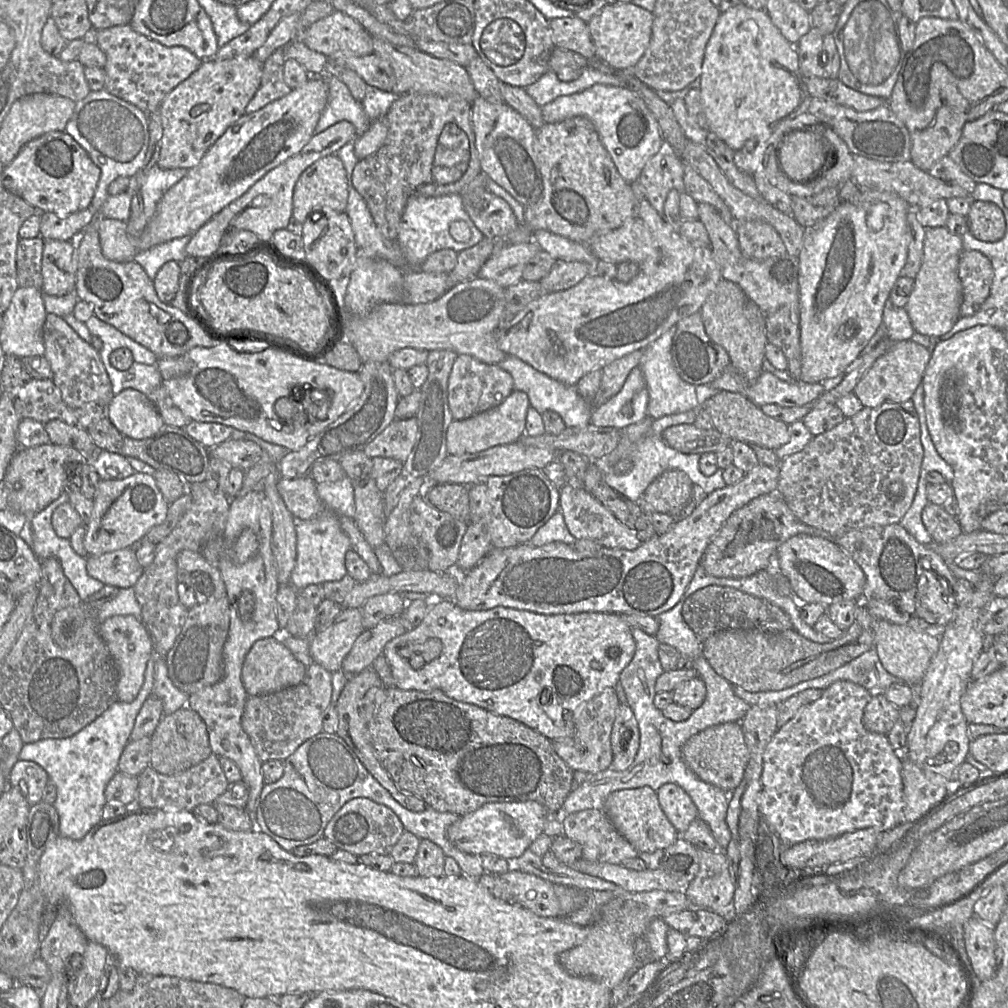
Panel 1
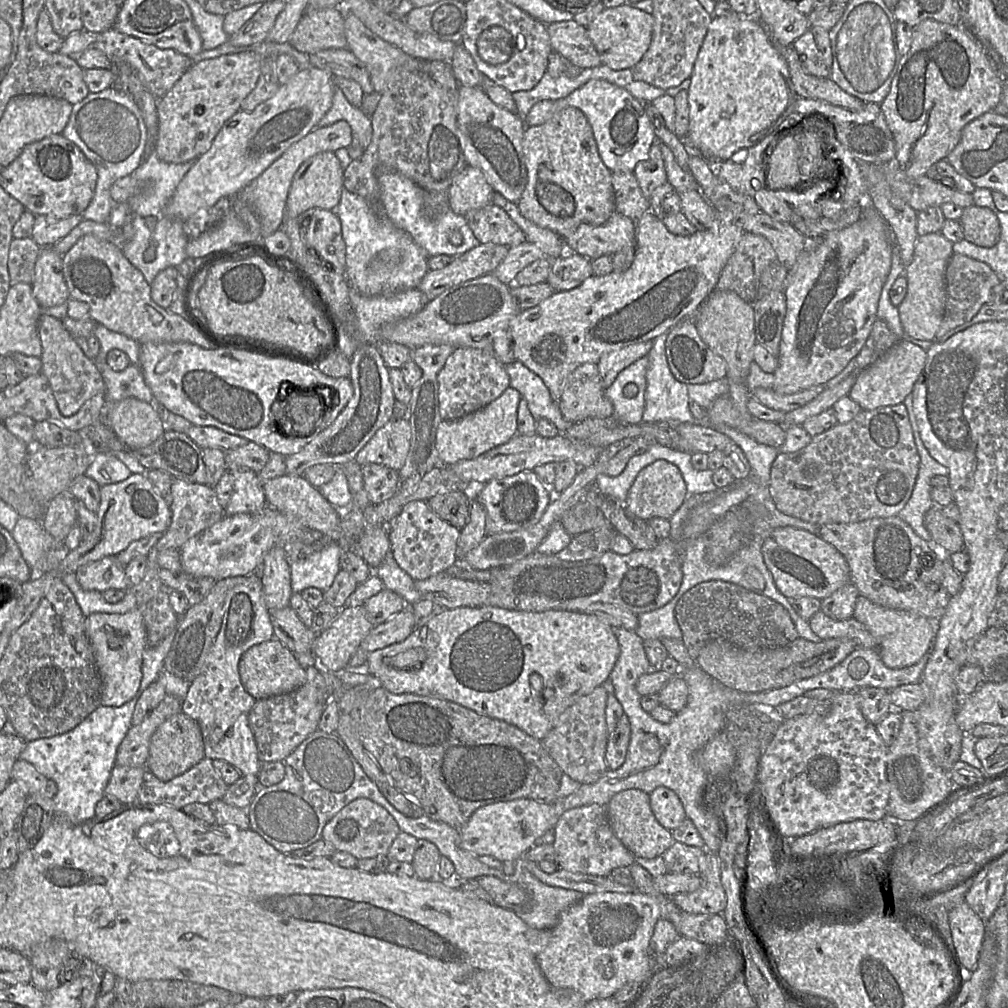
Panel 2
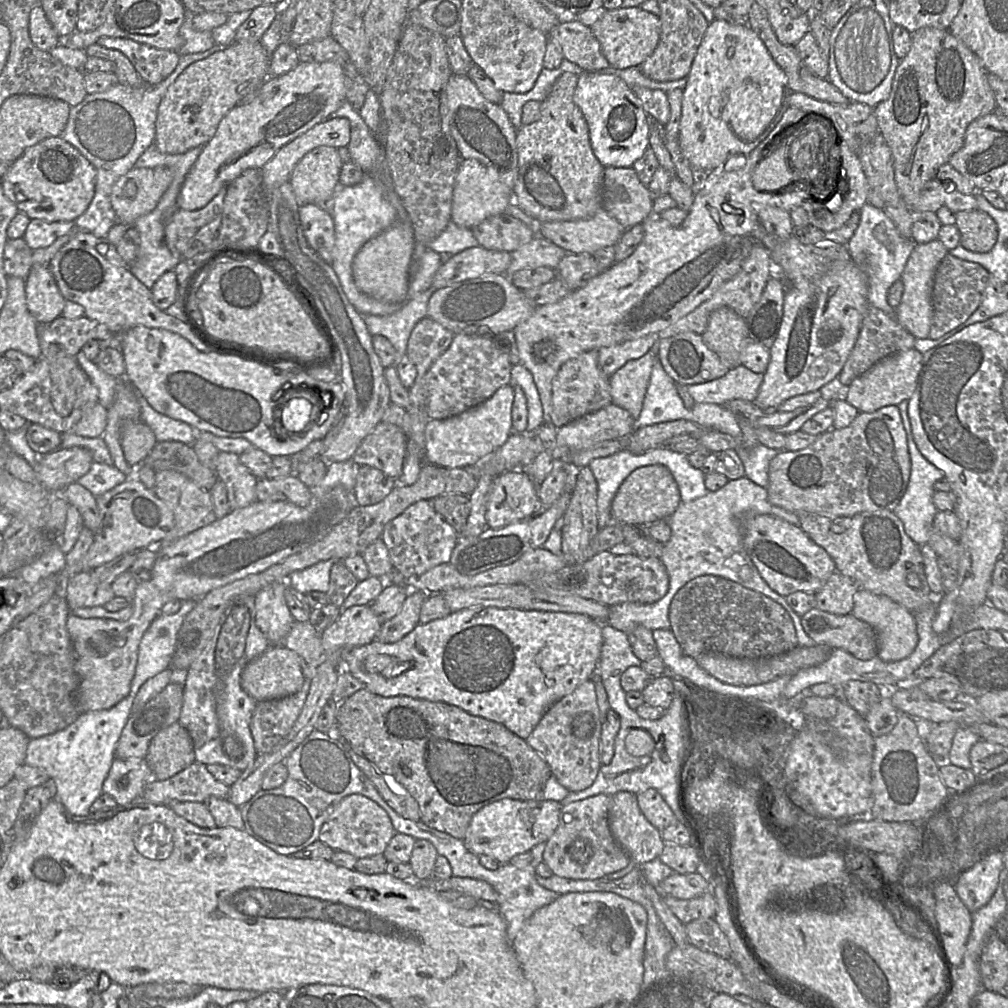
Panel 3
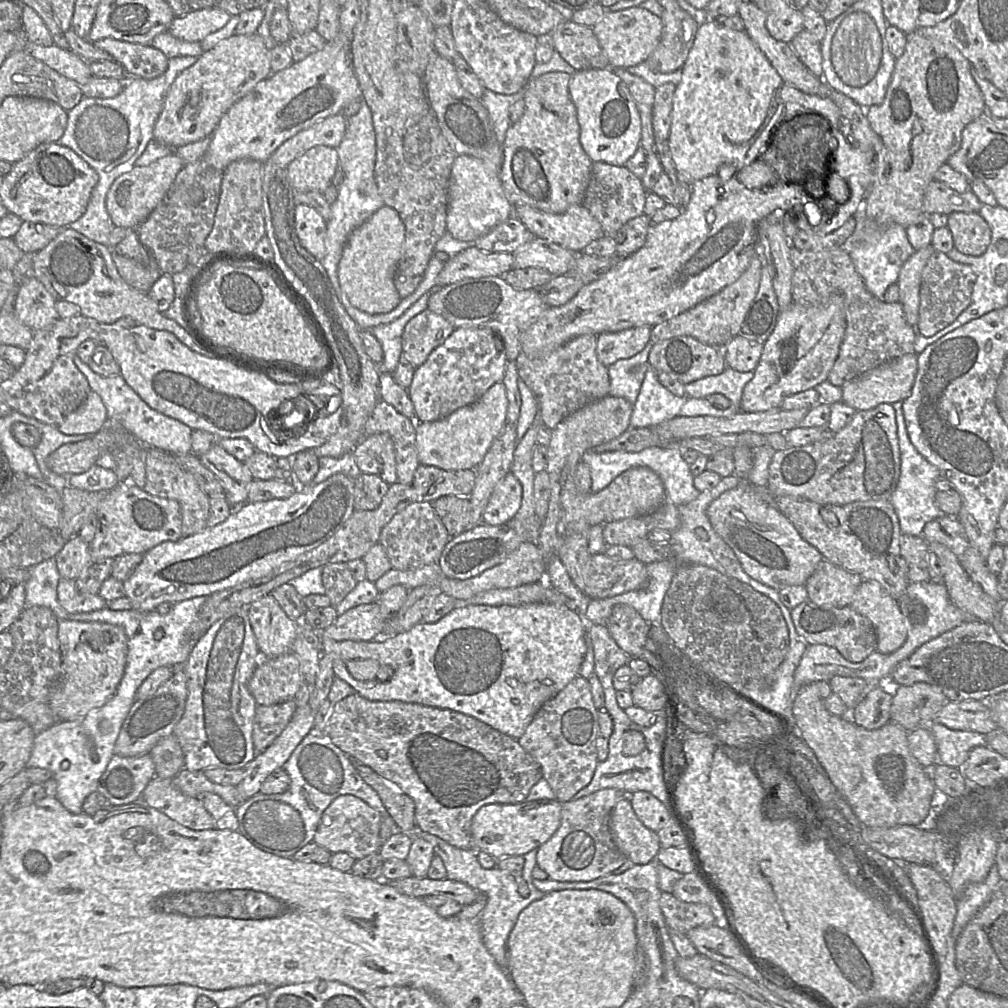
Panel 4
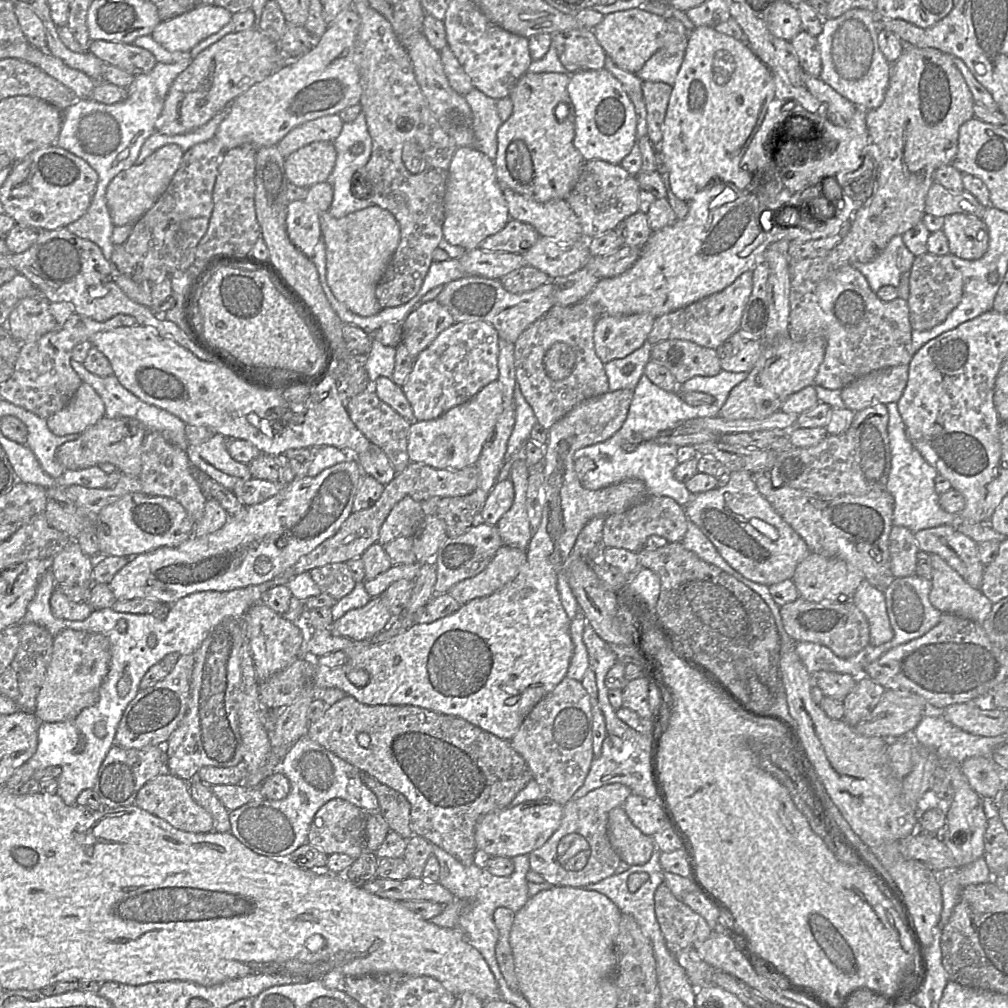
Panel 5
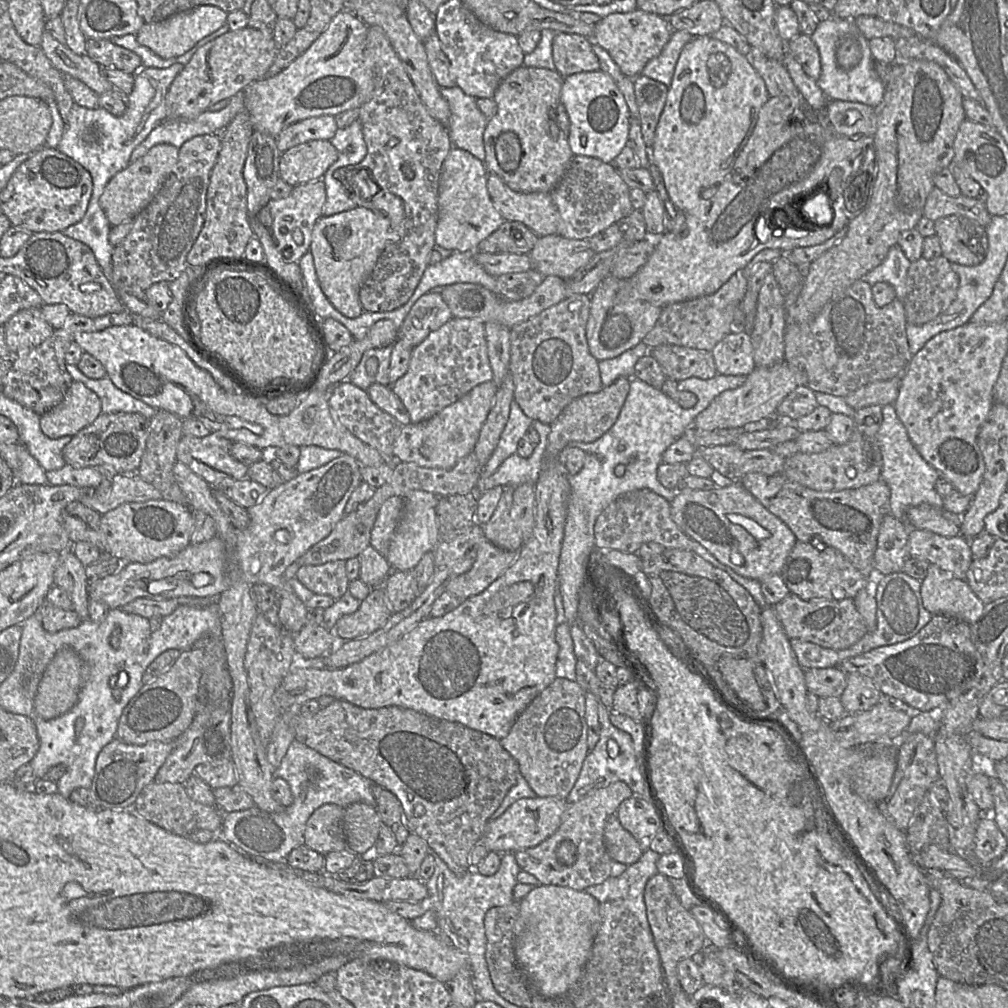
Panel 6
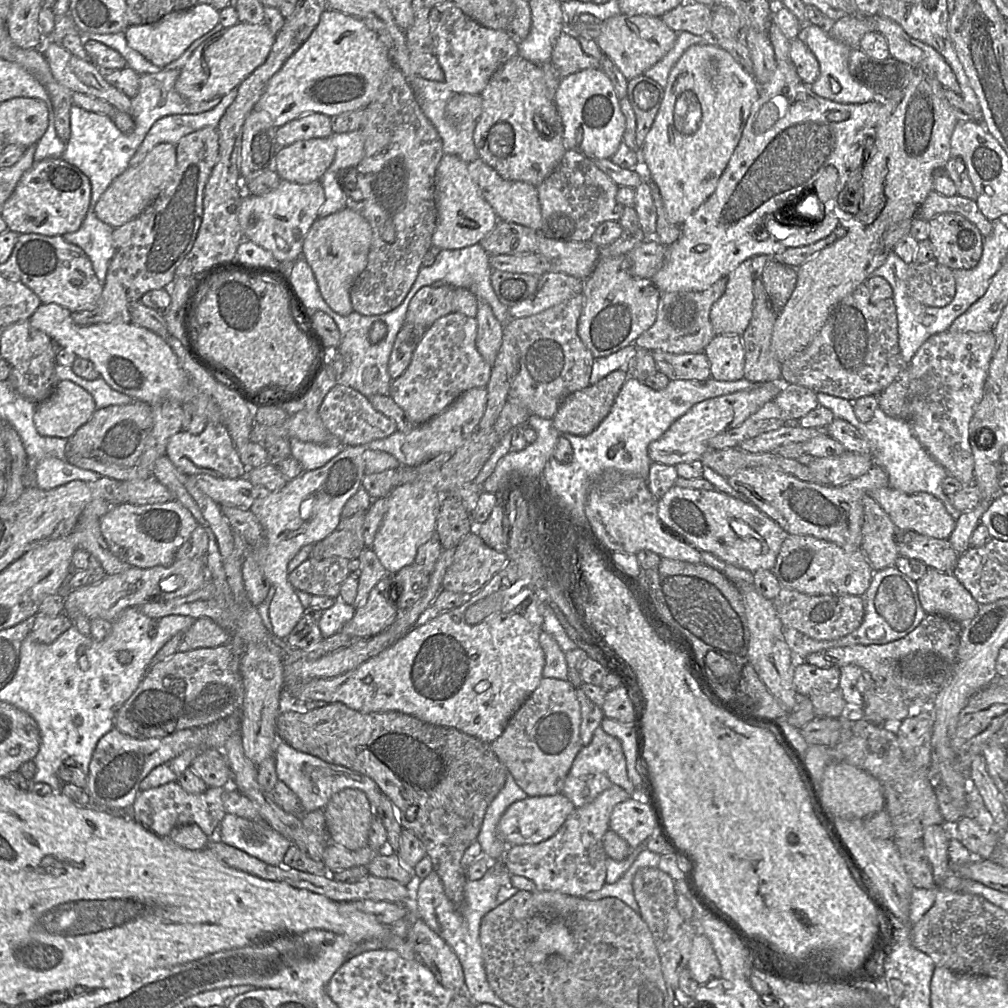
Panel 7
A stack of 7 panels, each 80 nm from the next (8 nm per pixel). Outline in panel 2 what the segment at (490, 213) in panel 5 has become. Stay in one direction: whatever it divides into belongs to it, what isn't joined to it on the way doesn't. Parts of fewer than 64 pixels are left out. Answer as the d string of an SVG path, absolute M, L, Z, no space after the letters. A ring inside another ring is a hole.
M467 165L448 190L450 208L454 213L466 216L471 210L491 204L494 192L482 171Z

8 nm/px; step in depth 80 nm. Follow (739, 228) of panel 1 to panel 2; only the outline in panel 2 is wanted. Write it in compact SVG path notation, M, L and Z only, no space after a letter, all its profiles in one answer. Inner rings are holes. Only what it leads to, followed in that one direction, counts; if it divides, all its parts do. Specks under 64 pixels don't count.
M745 232L728 263L722 270L716 284L716 290L734 291L743 300L754 303L758 299L760 277L763 271L775 261L777 261L777 255L768 239L761 235Z

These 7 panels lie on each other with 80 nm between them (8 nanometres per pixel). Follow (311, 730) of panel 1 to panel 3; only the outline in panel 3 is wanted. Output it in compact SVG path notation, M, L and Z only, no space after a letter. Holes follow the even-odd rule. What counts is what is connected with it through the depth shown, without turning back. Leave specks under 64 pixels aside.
M311 680L288 697L256 703L250 722L257 755L272 751L290 732L305 704Z

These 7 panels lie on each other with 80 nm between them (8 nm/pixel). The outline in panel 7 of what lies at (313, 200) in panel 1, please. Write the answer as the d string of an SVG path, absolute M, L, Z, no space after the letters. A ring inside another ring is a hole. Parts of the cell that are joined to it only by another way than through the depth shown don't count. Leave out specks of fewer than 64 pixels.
M331 136L298 141L279 149L275 171L282 180L308 184L322 178L335 155Z

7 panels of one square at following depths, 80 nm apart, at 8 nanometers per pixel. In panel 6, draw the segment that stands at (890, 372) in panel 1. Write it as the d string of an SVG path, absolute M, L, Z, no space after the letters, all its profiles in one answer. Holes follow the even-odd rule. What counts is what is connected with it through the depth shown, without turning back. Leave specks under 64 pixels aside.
M895 377L886 381L877 381L867 384L856 391L850 393L844 400L855 411L860 408L887 404L894 404L901 385L901 377Z

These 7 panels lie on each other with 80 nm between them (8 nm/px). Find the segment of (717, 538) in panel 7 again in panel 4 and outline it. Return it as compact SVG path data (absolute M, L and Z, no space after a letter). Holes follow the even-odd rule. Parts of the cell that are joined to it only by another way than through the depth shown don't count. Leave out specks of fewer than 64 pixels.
M746 446L737 447L733 450L733 458L734 476L742 482L737 487L722 493L709 505L707 516L714 531L733 550L743 570L751 578L777 591L787 586L804 586L819 562L824 559L822 554L801 537L795 526L778 509L764 502L752 490L748 474L753 467L753 450Z

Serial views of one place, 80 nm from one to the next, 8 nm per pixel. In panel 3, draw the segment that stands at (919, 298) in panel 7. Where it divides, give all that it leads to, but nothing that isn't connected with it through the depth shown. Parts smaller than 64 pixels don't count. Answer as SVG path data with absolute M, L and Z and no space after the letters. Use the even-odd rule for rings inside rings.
M947 254L938 265L932 288L932 323L930 339L937 339L965 322L979 307L990 282L989 272L981 265Z

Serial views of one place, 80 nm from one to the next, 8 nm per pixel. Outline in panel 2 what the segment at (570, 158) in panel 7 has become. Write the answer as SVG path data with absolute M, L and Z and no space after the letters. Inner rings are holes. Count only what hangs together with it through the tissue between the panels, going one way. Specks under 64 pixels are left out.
M612 172L615 211L633 221L638 221L645 212L651 210L639 186L634 172Z

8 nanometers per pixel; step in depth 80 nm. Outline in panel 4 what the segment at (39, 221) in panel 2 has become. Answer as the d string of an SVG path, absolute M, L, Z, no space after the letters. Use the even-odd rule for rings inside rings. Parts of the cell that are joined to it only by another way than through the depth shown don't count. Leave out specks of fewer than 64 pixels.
M23 221L13 239L24 254L36 253L47 246L62 229L44 223Z

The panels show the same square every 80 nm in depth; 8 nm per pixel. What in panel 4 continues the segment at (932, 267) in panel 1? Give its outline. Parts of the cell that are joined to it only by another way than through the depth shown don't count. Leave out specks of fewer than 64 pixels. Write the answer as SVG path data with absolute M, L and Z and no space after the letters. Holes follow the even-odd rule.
M931 245L915 250L899 272L897 282L899 302L903 307L907 323L914 328L919 319L921 273L934 252L935 250Z

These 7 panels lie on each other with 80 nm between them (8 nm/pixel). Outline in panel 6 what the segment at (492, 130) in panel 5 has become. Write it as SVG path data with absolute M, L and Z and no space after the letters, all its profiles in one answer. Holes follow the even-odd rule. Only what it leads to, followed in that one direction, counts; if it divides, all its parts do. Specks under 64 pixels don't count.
M455 86L440 87L441 95L450 108L446 127L452 146L466 150L481 161L485 160L483 134L488 118L477 106L477 98L465 94Z

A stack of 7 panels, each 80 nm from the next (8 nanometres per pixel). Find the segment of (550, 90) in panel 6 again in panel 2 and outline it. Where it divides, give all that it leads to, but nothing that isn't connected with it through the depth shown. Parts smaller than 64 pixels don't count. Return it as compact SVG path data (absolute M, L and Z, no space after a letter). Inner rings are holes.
M566 107L543 124L526 125L523 153L527 184L517 205L529 221L565 237L581 224L602 225L616 212L612 171L601 160L592 127L578 108Z

